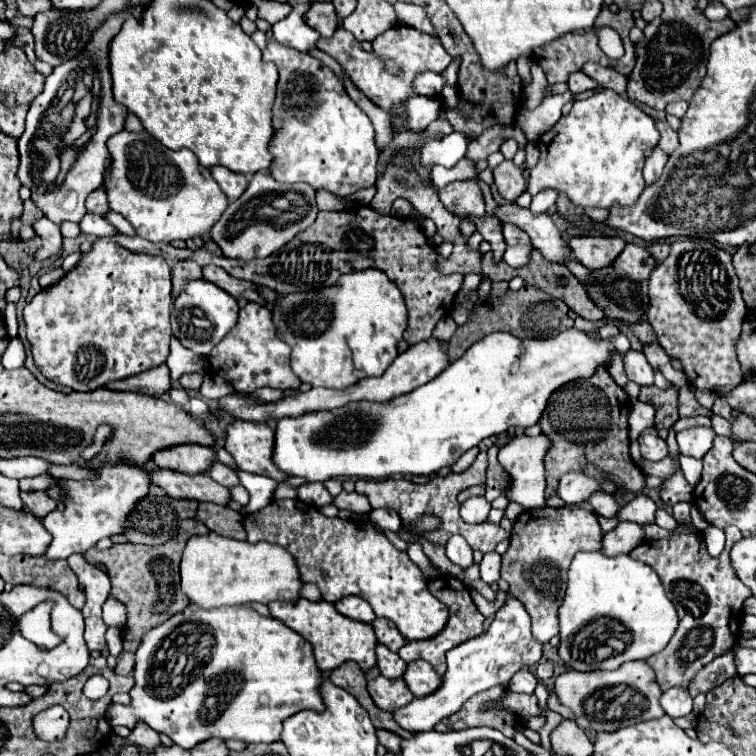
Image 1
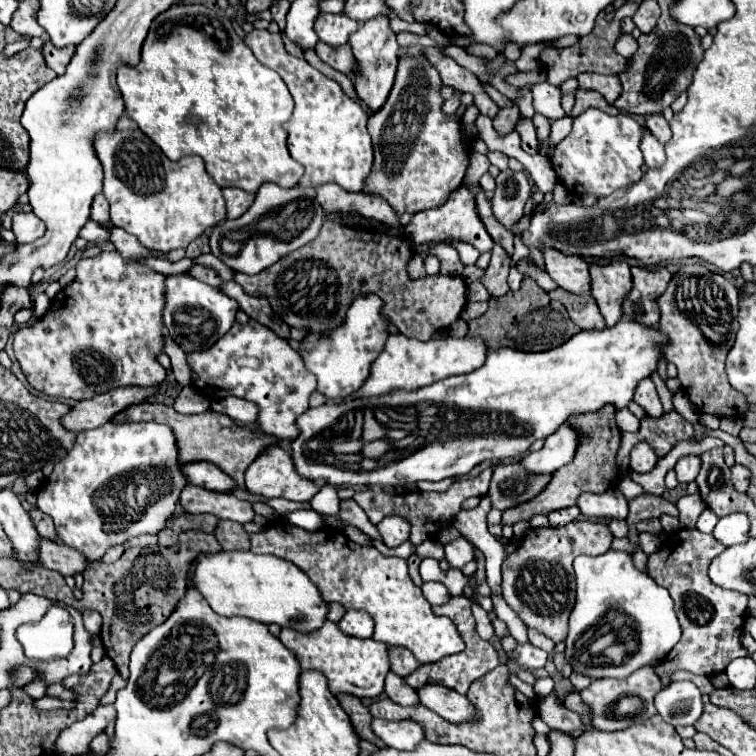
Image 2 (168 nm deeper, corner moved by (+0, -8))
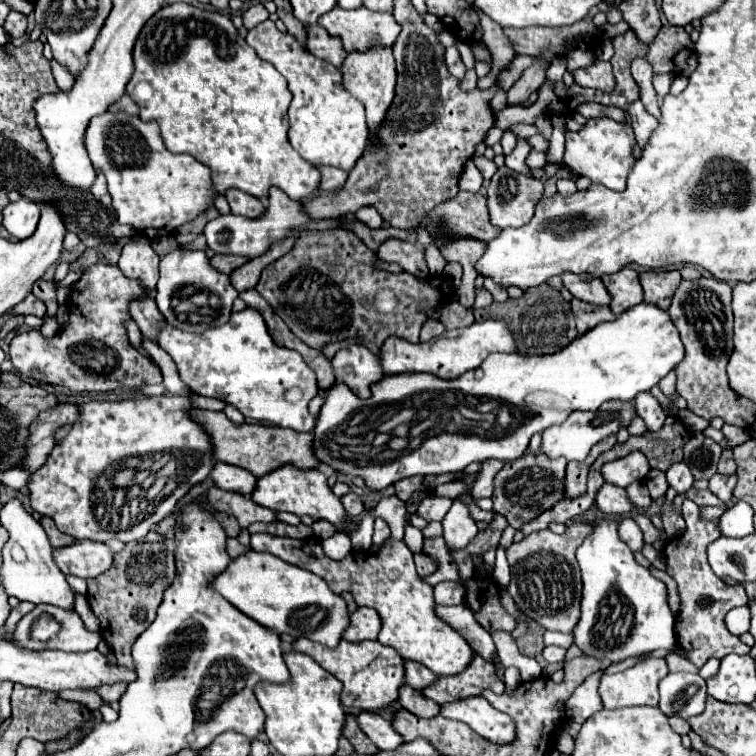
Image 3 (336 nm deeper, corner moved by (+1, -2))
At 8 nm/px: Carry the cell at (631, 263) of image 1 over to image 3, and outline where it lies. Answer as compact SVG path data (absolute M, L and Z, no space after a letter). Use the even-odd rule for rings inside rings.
M668 270L668 272L644 272L640 274L640 284L644 288L644 302L654 304L660 310L668 310L670 298L680 282L680 272L678 270Z

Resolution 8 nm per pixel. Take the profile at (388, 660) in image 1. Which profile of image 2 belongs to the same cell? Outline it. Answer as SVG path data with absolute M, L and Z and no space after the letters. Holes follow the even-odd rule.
M393 672L387 674L385 694L387 694L395 704L401 704L401 706L415 706L415 704L419 704L417 692L415 692L405 680L401 680L399 676L395 676Z

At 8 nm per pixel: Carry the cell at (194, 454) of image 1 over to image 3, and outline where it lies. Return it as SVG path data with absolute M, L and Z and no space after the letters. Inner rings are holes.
M216 462L212 466L210 478L214 480L214 484L218 488L232 490L232 492L238 492L238 494L250 494L254 490L254 482L256 482L256 476L246 472L244 468L222 464L222 462Z

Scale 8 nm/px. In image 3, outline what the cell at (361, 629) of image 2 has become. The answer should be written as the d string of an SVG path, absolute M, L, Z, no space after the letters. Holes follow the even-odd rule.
M358 608L350 614L350 622L344 630L344 638L348 642L362 642L362 640L376 640L380 632L380 618L378 612L370 608Z

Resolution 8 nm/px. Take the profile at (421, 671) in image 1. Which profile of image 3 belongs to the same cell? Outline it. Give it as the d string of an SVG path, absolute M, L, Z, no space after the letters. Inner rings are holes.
M482 696L446 702L440 706L440 714L468 724L476 734L490 742L506 744L514 740L514 722L506 714L494 710Z

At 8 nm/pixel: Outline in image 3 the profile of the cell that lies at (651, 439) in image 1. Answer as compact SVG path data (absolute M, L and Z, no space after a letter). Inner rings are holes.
M632 452L624 458L610 462L610 464L604 464L602 476L606 482L612 482L620 488L626 488L632 482L642 480L648 474L648 470L650 470L650 466L648 466L646 456L642 452Z

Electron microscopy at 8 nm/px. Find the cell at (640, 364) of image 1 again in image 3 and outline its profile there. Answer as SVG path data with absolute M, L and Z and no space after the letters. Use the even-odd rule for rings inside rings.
M640 392L634 398L634 404L636 404L638 416L644 418L648 430L660 430L662 428L666 412L662 410L662 406L658 404L658 400L650 392Z

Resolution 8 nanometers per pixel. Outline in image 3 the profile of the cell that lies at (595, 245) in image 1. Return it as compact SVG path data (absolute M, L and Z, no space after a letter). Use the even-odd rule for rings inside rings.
M626 266L614 274L604 274L602 282L610 292L610 310L616 316L642 302L642 286L638 282L638 272L634 272L632 268Z

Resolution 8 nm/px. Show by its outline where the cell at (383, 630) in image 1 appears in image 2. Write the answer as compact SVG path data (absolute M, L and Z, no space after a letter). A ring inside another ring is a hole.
M389 648L389 658L391 670L401 678L409 676L409 672L415 672L415 668L419 668L419 662L415 660L415 656L411 656L411 652L407 652L407 648Z

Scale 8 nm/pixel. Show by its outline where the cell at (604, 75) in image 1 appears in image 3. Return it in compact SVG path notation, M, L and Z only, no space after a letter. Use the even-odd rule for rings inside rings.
M596 60L596 62L594 62L592 66L588 66L588 68L574 70L574 80L576 80L578 86L596 88L596 90L602 90L602 92L614 90L612 66L610 66L610 62L602 62L602 60Z

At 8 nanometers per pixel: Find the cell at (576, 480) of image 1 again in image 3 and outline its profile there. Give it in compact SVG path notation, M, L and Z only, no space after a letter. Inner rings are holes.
M606 482L598 494L596 494L596 506L604 512L604 514L626 514L630 512L634 506L630 504L630 500L626 498L624 488L618 488L610 482Z

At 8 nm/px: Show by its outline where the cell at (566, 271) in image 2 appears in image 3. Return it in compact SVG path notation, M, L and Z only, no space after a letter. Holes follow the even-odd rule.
M564 272L560 278L564 286L572 292L572 296L592 304L610 304L610 296L602 286L600 278L590 274L574 274L574 272Z

